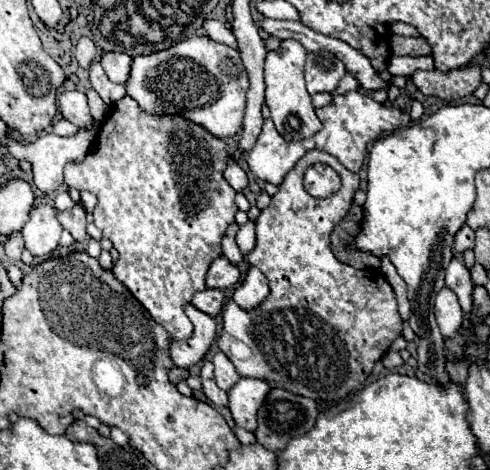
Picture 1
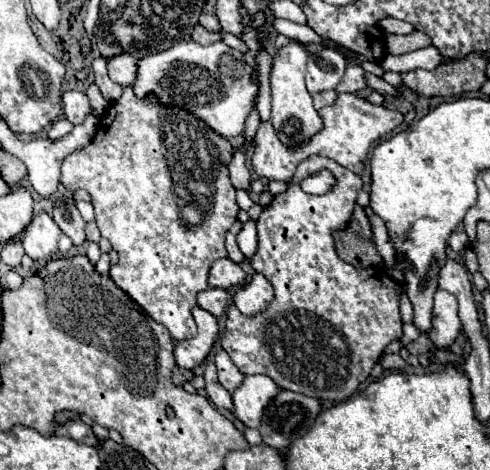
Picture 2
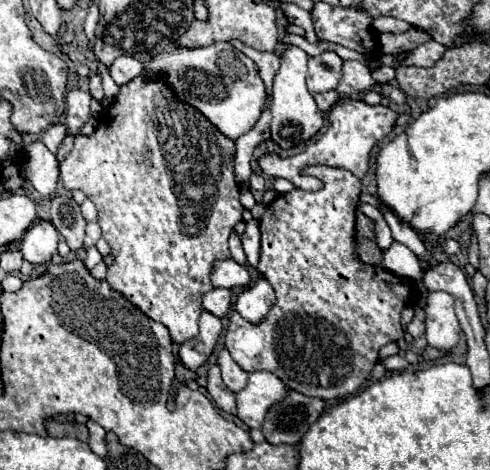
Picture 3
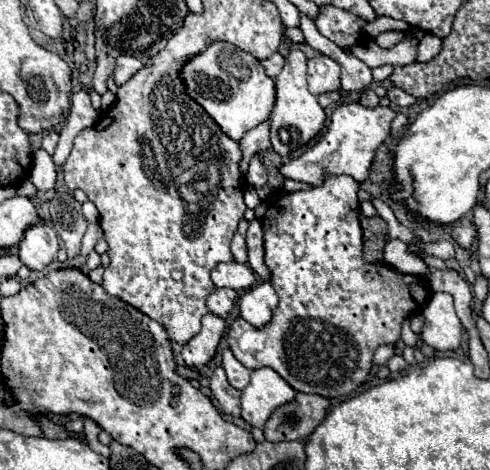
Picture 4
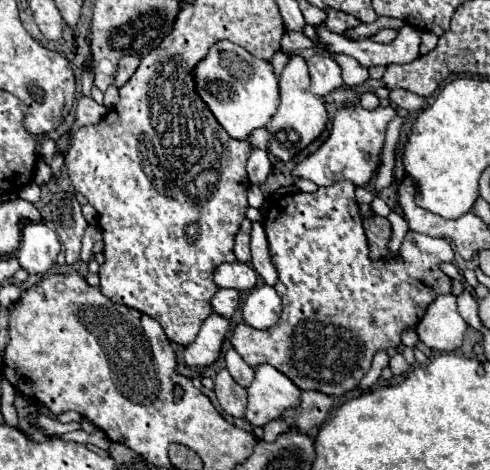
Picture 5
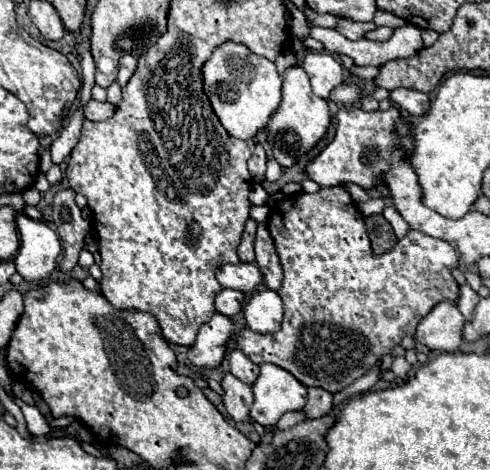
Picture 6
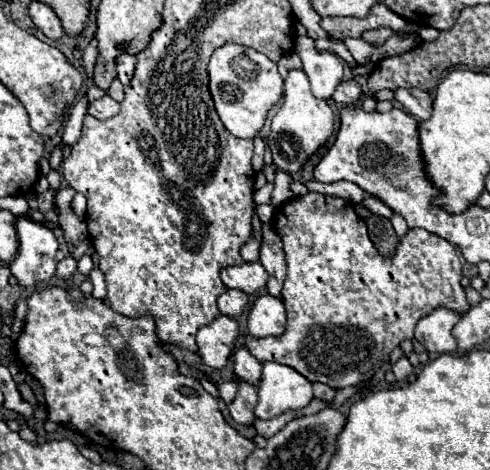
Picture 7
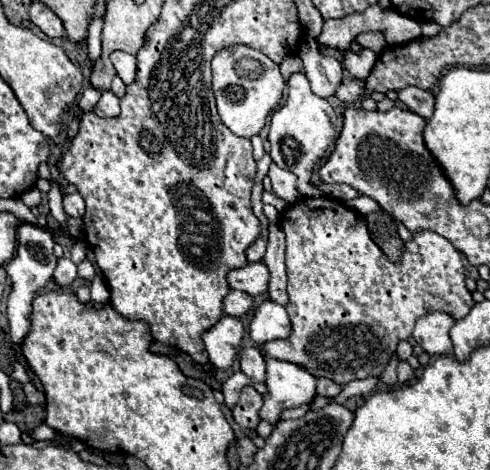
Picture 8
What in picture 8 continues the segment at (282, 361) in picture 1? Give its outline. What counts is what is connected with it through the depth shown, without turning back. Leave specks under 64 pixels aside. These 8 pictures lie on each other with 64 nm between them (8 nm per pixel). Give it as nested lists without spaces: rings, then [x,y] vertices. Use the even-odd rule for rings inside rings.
[[[310,196],[290,204],[282,214],[280,228],[286,234],[286,272],[288,272],[288,316],[292,332],[286,340],[270,340],[260,348],[264,356],[292,362],[308,370],[314,378],[330,378],[346,386],[352,380],[380,376],[396,352],[400,340],[410,340],[414,324],[428,312],[448,312],[452,318],[464,318],[474,306],[466,288],[464,264],[460,252],[440,234],[420,230],[404,244],[400,262],[390,262],[368,236],[362,216],[356,216],[344,202],[328,196]]]

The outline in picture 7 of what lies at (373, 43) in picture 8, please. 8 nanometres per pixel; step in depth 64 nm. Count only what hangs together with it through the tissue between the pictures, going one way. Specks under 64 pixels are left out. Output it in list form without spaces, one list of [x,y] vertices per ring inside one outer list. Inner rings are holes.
[[[376,28],[376,30],[368,30],[368,32],[364,32],[364,40],[366,42],[370,42],[370,44],[384,44],[386,42],[386,38],[392,34],[392,30],[390,28]]]

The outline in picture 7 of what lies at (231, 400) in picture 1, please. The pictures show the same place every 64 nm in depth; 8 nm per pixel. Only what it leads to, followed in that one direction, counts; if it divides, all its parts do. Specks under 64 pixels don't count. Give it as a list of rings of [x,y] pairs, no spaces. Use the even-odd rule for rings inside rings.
[[[264,362],[256,390],[258,404],[254,416],[260,420],[272,420],[286,410],[304,408],[312,400],[312,384],[296,370],[276,362]]]

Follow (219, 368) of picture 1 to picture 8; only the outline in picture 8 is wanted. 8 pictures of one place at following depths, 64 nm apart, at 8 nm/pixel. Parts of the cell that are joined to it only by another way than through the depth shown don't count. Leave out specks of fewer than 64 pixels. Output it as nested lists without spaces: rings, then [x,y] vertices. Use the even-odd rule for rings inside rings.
[[[256,346],[242,348],[242,352],[238,356],[238,362],[240,362],[240,370],[252,382],[264,382],[264,376],[266,376],[266,360],[264,360],[264,356],[260,354],[260,350]]]

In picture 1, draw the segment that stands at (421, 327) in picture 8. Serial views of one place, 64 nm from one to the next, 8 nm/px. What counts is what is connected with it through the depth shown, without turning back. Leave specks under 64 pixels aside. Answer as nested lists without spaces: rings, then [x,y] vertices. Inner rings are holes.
[[[442,288],[438,292],[438,300],[436,300],[438,308],[436,308],[436,320],[438,326],[442,330],[444,338],[450,338],[456,334],[456,330],[462,326],[464,320],[464,312],[460,308],[460,302],[456,298],[456,294],[450,288]]]

